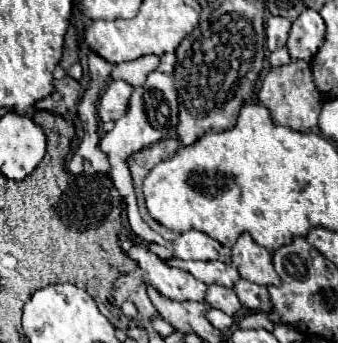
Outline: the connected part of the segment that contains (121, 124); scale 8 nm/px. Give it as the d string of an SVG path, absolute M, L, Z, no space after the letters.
M152 71L146 79L146 83L142 87L136 87L132 97L130 97L130 105L128 111L114 123L114 129L108 131L104 135L104 139L100 141L100 149L108 155L110 165L112 165L111 179L118 189L118 193L122 195L122 199L126 201L128 207L128 221L132 231L146 243L158 243L158 245L166 245L166 241L162 239L162 235L158 235L156 231L152 231L144 219L138 213L136 207L136 195L134 195L133 180L130 170L126 163L126 155L132 155L134 151L140 151L144 147L154 145L160 139L166 139L168 135L174 135L178 127L178 93L174 87L174 79L170 75L164 75L160 71Z

